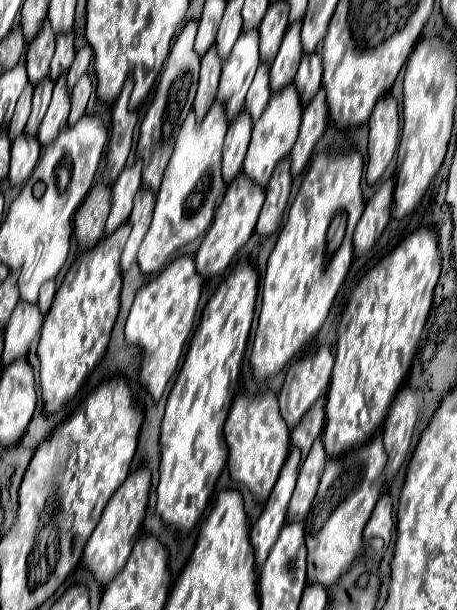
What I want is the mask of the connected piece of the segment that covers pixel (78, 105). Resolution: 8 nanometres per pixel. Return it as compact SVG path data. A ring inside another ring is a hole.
M84 74L72 90L72 112L68 118L68 126L76 124L76 120L80 120L80 116L84 116L84 110L86 110L88 98L90 98L90 90L92 90L90 78L88 78L88 74Z

